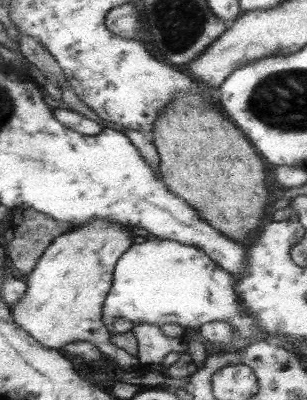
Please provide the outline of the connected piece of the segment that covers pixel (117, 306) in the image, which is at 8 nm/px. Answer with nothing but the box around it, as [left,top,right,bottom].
[104,238,268,350]

